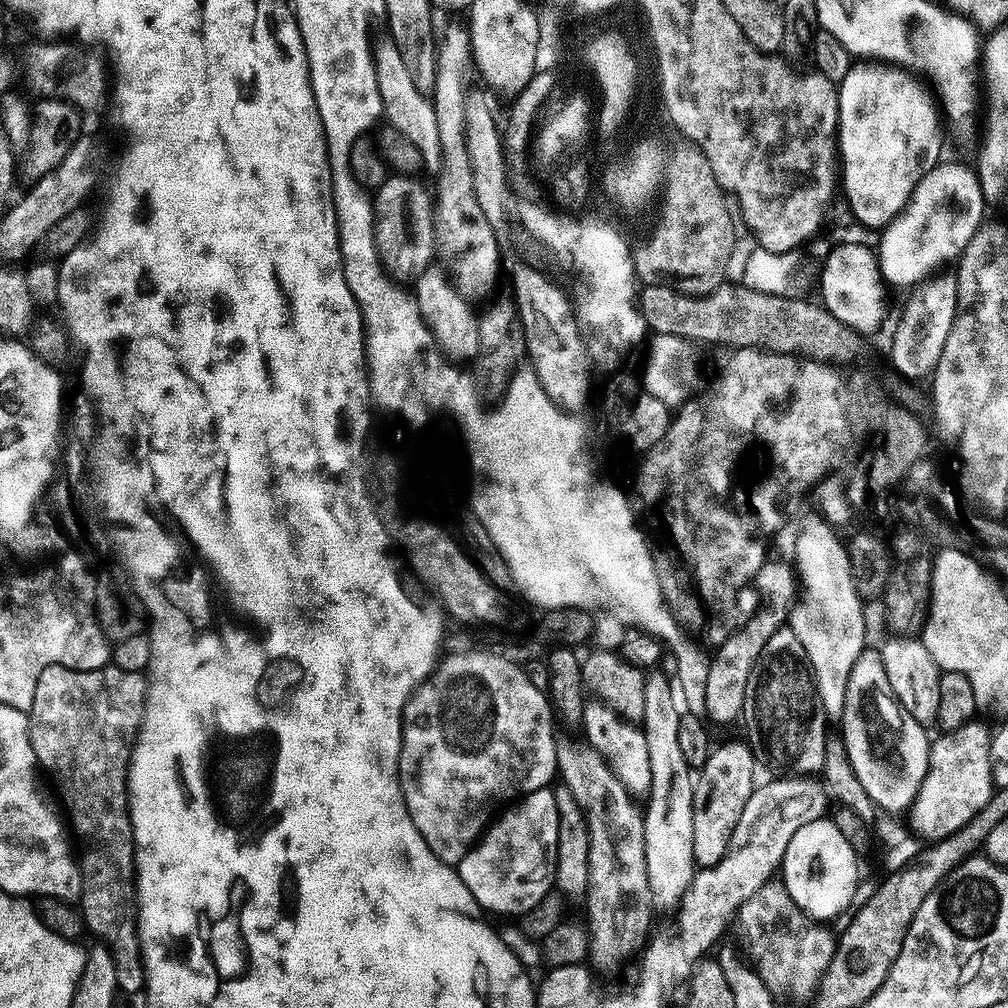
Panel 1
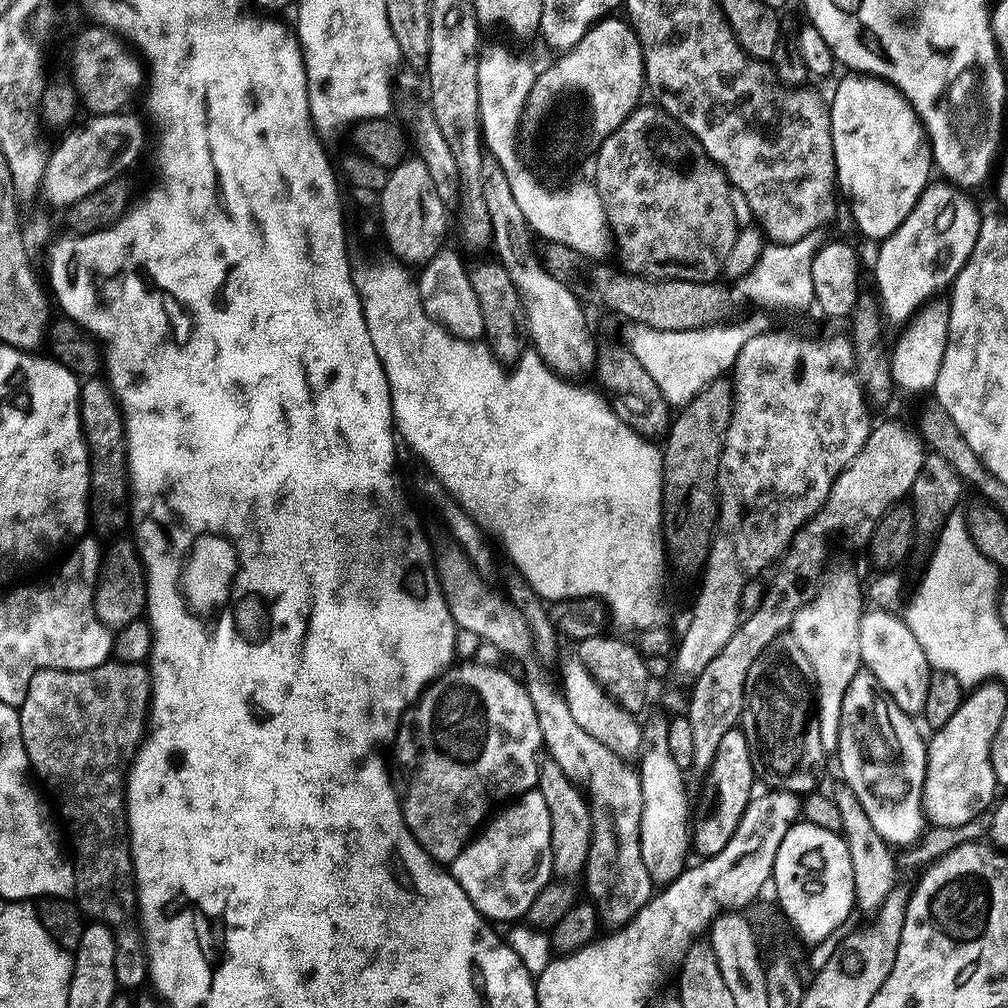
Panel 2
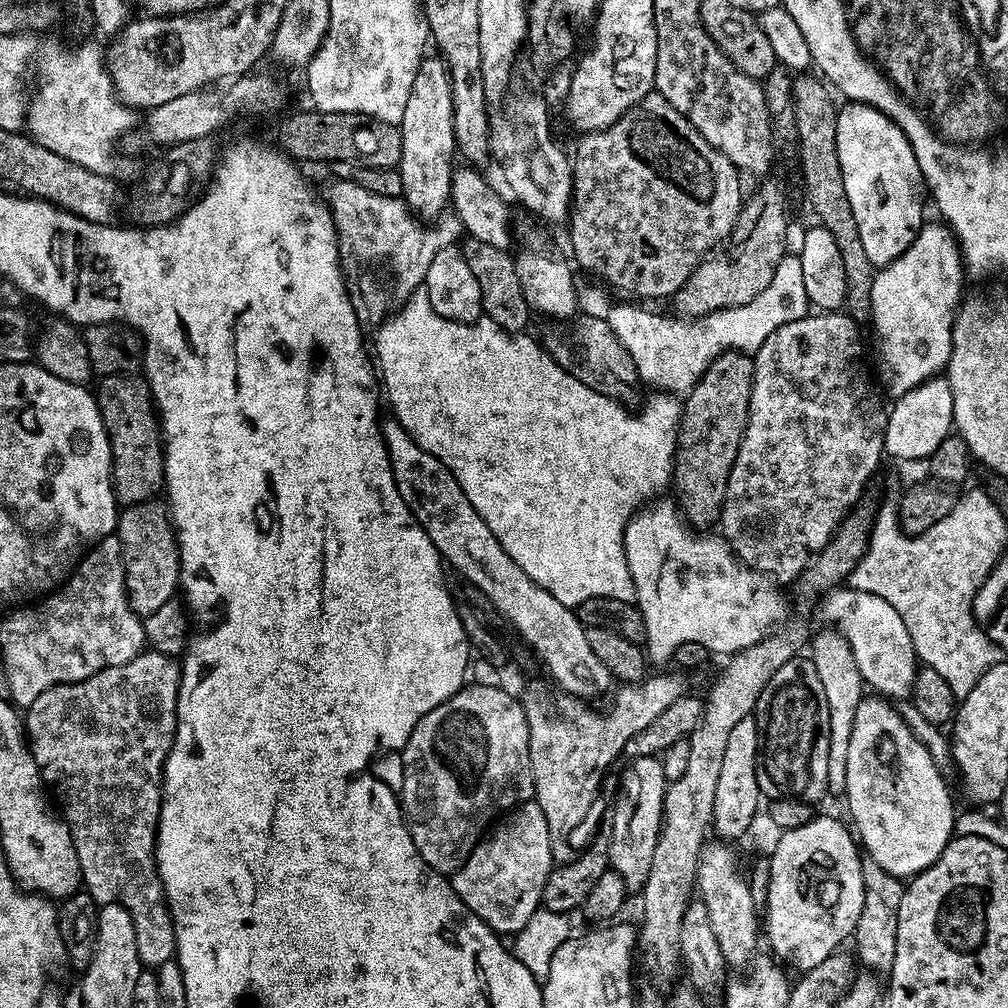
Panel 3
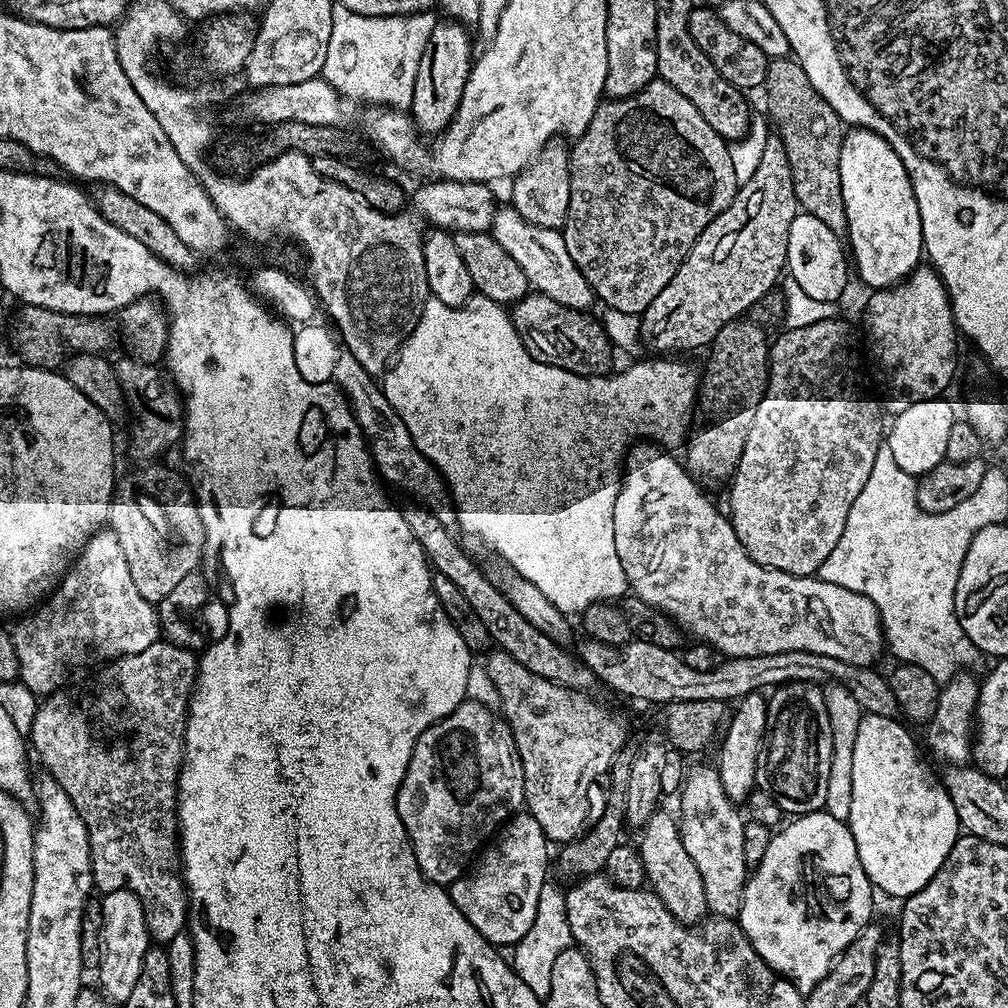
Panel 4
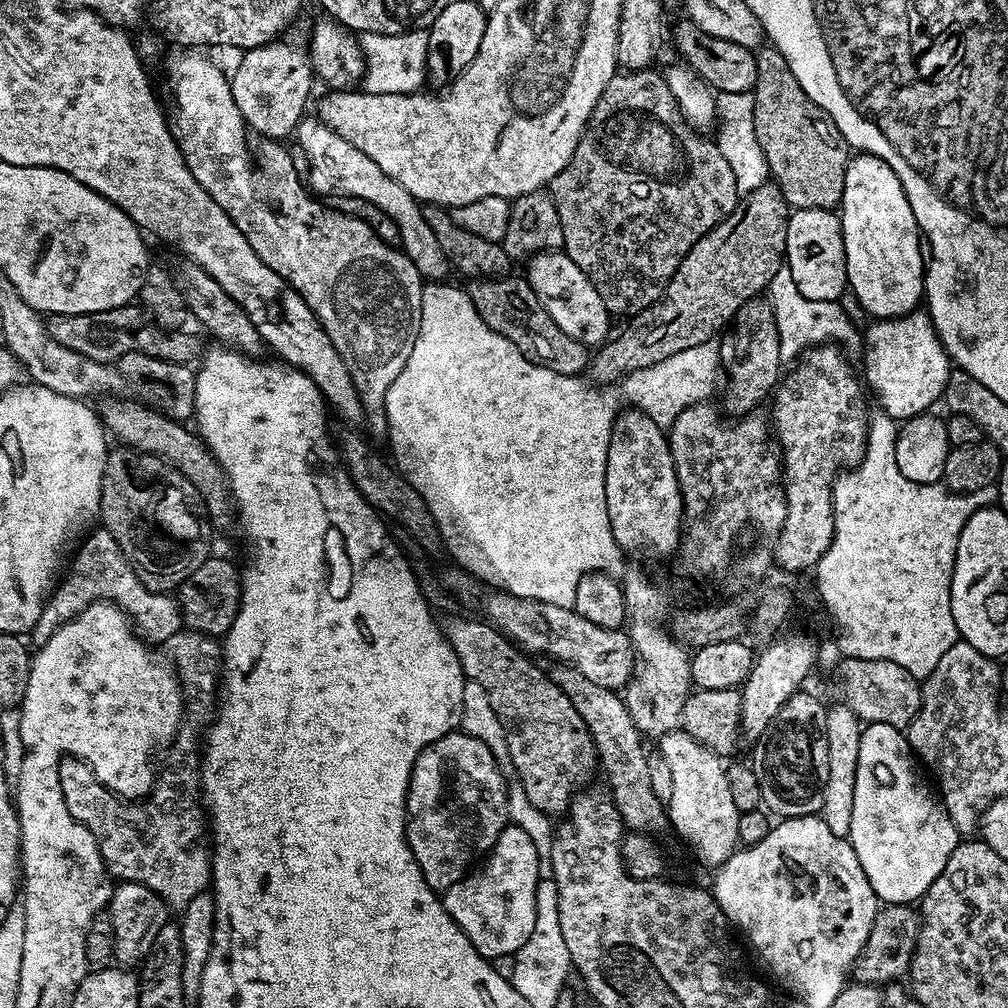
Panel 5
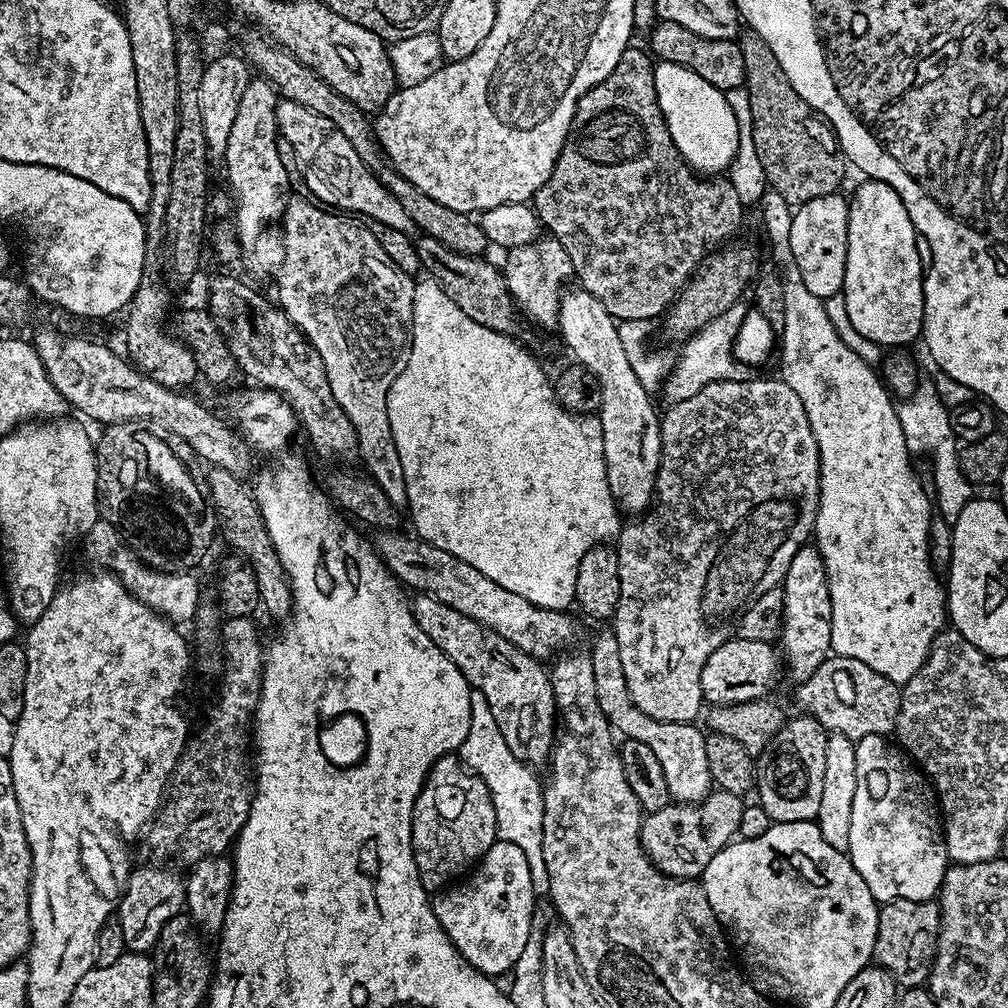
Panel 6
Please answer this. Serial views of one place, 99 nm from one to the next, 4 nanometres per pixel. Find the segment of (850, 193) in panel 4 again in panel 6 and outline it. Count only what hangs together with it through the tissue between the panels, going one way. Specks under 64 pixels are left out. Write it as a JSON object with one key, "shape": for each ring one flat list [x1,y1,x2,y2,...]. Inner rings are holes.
{"shape":[[871,178,863,181,848,200,848,253,843,293,850,323,859,334,879,345,881,349,900,348,921,339,924,330,925,265,920,265,922,248,910,214,898,194,886,182]]}

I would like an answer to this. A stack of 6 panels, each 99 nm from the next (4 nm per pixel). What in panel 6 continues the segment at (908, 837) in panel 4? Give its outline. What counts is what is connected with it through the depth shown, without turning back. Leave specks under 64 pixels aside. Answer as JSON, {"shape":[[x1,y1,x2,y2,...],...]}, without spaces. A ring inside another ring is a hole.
{"shape":[[867,736,856,741,856,757,858,758,858,786,854,790,854,810,850,814,850,846,846,853,848,859,851,860,854,870,858,870,858,874,862,874,862,882,866,882,866,886,870,886,870,894,880,904,888,904,891,900,933,899,939,893,944,875,949,870,950,861,948,847,944,844,942,813,938,807,938,797,928,777,888,736]]}

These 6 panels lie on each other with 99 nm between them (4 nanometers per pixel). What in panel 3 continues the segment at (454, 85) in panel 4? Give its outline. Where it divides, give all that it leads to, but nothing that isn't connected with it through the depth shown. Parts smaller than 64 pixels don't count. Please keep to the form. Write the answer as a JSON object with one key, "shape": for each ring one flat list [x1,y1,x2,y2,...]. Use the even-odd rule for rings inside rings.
{"shape":[[436,54,425,55,414,74,410,99,398,126,402,138,402,158,398,165,402,199,419,219,431,222,445,211,452,194,452,156,457,155,452,122,452,87,448,68]]}

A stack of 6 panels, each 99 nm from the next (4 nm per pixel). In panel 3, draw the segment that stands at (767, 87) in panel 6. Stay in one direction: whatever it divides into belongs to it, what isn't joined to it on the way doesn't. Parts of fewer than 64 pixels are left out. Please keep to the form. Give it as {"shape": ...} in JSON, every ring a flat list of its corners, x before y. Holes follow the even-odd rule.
{"shape":[[800,74,793,79,793,108,796,115,797,136,795,143,800,144,800,176,804,179,804,196,817,216,819,227,826,229,830,238,834,238,834,246,838,246,838,254,842,254,842,271,846,274,846,294,844,308,847,315,857,322,868,322,872,319,872,287,877,269,866,258,866,250,862,246,862,237,858,235,858,222,854,222,854,210,850,210,850,202,846,198,846,186,842,182,842,170,838,162,836,149,836,114,837,105,832,105,833,93,829,85,819,75]]}

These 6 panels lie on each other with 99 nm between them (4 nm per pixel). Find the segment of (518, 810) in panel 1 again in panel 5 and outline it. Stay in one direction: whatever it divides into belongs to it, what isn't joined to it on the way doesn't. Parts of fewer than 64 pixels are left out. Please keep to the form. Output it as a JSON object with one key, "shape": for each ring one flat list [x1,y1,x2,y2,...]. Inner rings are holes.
{"shape":[[509,823,483,863,443,892,444,908,448,916,458,922,480,956,512,958,534,930,535,888,541,879,538,850,534,850,530,834,517,824]]}

